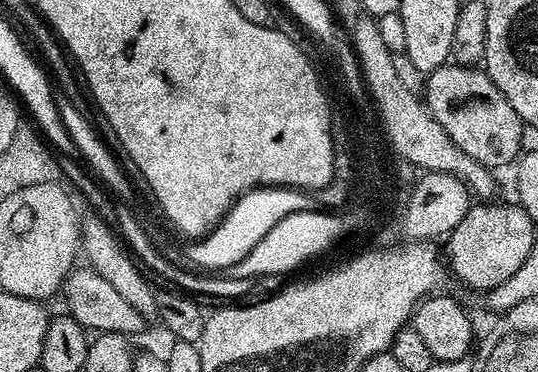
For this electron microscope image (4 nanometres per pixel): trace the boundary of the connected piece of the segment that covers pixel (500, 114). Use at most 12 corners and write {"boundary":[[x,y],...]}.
{"boundary":[[436,68],[424,105],[472,160],[519,157],[518,113],[485,69]]}

